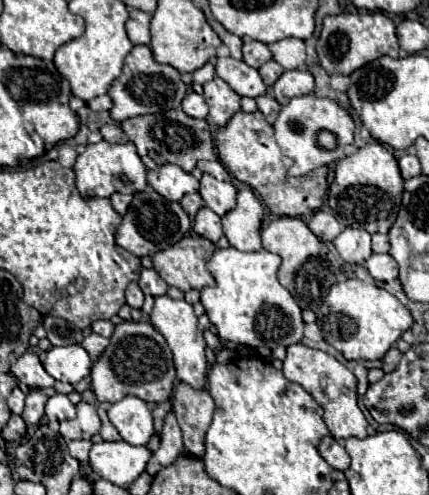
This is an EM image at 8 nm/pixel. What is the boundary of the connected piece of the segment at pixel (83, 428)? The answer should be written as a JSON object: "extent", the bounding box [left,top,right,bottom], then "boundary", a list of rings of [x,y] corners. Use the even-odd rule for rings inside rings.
{"extent":[59,400,101,440],"boundary":[[[83,400],[75,408],[77,408],[77,416],[73,420],[61,422],[59,432],[63,434],[65,440],[77,440],[77,438],[91,440],[91,436],[95,436],[101,428],[97,408],[93,404],[83,402]]]}

